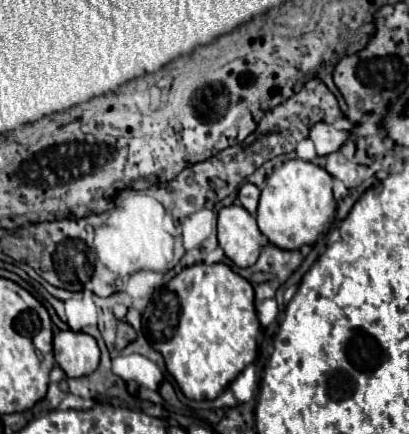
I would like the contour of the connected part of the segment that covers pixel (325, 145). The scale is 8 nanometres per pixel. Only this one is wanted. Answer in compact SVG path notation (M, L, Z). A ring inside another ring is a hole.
M316 123L310 129L310 139L314 141L318 155L330 155L350 139L350 131L336 129L328 123Z

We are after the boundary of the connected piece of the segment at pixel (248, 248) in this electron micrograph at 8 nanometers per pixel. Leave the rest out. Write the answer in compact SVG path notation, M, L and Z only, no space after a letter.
M230 205L218 211L218 243L236 267L250 267L256 263L266 239L256 219L242 205Z

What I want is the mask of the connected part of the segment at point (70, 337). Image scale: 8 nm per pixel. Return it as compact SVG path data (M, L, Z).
M60 331L54 337L54 359L68 377L84 377L96 371L100 349L86 333Z

